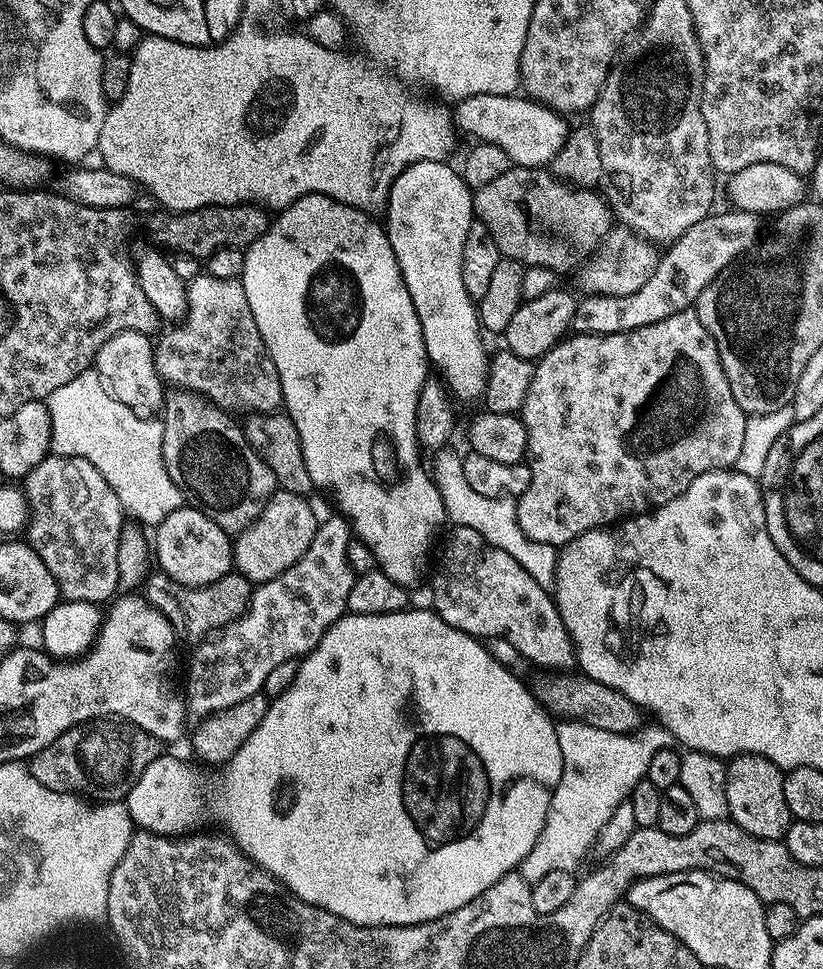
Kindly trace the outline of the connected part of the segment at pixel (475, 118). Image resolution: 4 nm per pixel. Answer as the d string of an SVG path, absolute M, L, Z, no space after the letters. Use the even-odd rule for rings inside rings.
M474 94L461 97L452 110L453 123L461 133L466 132L481 143L498 145L506 151L513 165L545 167L562 148L570 126L561 113L532 98L519 96Z

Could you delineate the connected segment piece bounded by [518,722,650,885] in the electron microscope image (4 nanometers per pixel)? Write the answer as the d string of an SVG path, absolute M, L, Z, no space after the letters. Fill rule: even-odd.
M560 722L556 724L558 746L562 746L562 778L552 792L550 810L546 814L546 822L542 826L542 834L538 834L538 842L526 854L519 866L520 876L526 883L533 885L545 874L554 870L577 871L576 867L584 860L584 855L593 851L602 826L610 819L610 814L629 797L634 785L648 775L650 760L648 758L648 732L643 727L631 736L610 736L606 730L598 730L583 722Z

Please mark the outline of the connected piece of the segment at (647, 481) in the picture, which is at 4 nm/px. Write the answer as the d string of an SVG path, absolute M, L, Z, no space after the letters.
M695 307L670 314L670 318L662 318L662 322L650 322L650 326L638 326L638 330L605 336L569 335L535 361L534 378L518 415L526 426L526 463L532 475L530 486L526 486L524 493L516 500L518 526L522 526L526 538L534 542L546 542L557 550L574 538L586 534L591 528L607 528L615 525L621 518L631 518L651 509L661 508L666 502L670 502L670 498L678 498L678 494L682 494L686 486L690 486L690 482L694 482L694 478L702 474L731 469L742 451L742 437L748 421L742 406L734 402L730 382L726 382L726 370L722 370L718 346L706 326L702 326Z

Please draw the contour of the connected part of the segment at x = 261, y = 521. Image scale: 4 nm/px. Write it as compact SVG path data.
M278 490L268 500L256 521L234 540L234 568L240 575L252 581L253 585L265 584L278 574L290 570L314 542L318 515L308 505L309 501L293 492Z

